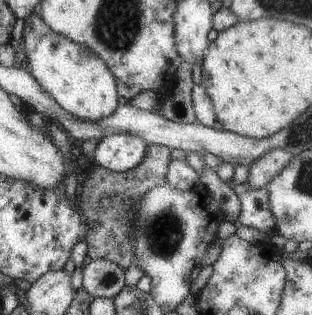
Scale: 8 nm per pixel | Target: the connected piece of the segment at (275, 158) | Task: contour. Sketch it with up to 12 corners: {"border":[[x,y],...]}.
{"border":[[272,148],[249,167],[246,184],[265,187],[293,155]]}

